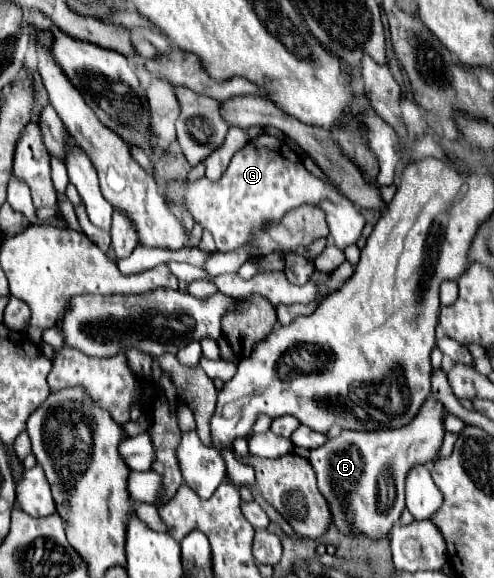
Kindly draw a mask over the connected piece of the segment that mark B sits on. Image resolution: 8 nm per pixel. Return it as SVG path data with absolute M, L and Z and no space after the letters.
M433 394L421 406L419 414L403 428L355 432L343 430L337 438L311 450L309 462L317 474L317 486L327 498L335 526L349 532L355 528L361 534L379 538L389 534L393 522L405 508L405 478L419 466L433 462L439 456L445 428L445 406Z

